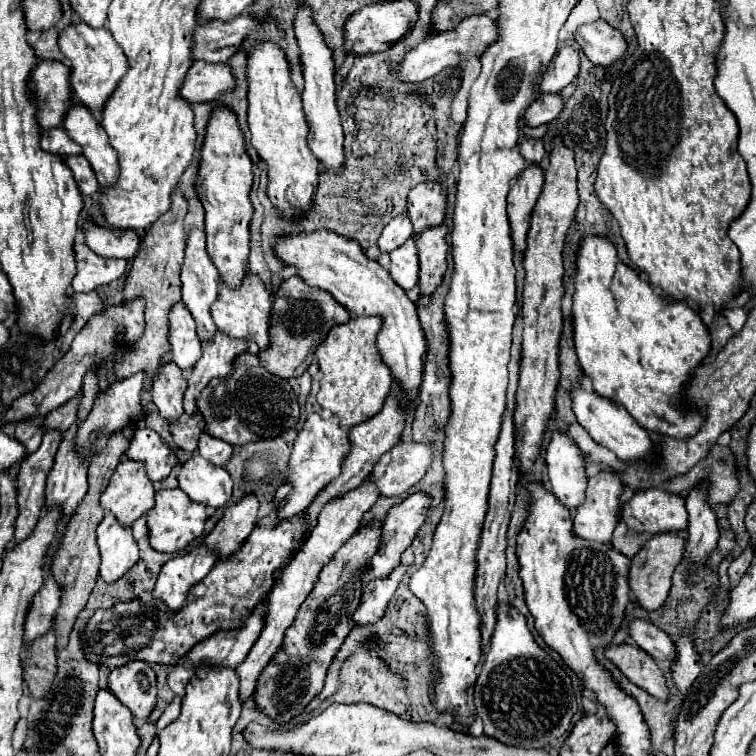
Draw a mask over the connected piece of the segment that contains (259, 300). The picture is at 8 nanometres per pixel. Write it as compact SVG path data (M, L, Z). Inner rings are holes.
M248 274L242 280L242 286L238 290L226 286L224 282L220 282L218 288L218 298L212 304L212 320L218 326L218 330L226 332L232 338L238 340L254 340L260 350L268 348L270 340L268 340L268 320L270 320L270 292L266 290L264 282L260 280L260 276L256 274Z

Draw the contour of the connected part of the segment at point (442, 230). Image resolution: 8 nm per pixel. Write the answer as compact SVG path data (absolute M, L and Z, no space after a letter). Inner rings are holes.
M436 226L430 228L430 232L422 232L416 240L418 258L420 258L420 274L418 274L418 286L422 296L430 296L442 282L442 276L446 272L446 234L448 228Z

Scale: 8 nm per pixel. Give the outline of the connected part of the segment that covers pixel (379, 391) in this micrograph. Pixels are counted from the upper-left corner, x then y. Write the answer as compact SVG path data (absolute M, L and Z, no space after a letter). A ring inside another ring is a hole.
M350 318L346 324L334 326L326 340L316 348L314 358L322 372L318 404L332 410L338 416L342 428L352 428L374 414L384 406L384 400L392 388L390 368L380 360L376 348L376 336L382 326L382 318Z

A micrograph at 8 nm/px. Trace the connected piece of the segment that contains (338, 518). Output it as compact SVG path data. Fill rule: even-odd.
M362 482L360 488L344 494L342 498L330 500L324 510L318 516L318 524L312 530L312 534L306 538L306 542L300 546L300 550L292 556L292 560L286 564L284 572L282 572L282 580L272 588L272 592L268 594L268 604L266 604L266 626L260 634L260 638L256 640L256 644L252 646L250 654L246 656L246 660L236 668L238 676L240 676L240 700L248 700L254 692L256 680L260 676L260 672L264 670L264 666L270 662L270 658L280 650L282 646L282 638L286 628L294 622L294 616L300 608L300 604L306 600L306 596L310 594L310 590L314 588L314 580L318 580L318 574L322 570L322 566L332 560L332 556L338 552L338 548L356 534L360 520L364 516L364 512L370 510L370 506L378 500L378 490L374 484Z

